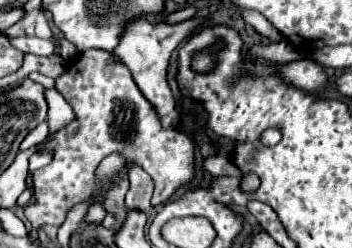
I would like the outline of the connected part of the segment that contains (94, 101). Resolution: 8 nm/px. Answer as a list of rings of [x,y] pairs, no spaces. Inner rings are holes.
[[[101,49],[79,53],[77,59],[67,65],[65,73],[55,79],[55,89],[73,107],[75,119],[49,135],[45,143],[37,145],[41,153],[51,153],[53,159],[43,169],[33,171],[35,201],[25,207],[25,217],[35,229],[41,225],[59,227],[65,221],[67,211],[77,203],[101,203],[107,191],[113,189],[129,171],[129,163],[143,167],[153,177],[155,187],[151,204],[154,207],[169,201],[177,187],[193,179],[193,141],[179,129],[161,127],[155,107],[141,95],[131,71],[125,67],[125,63],[117,61],[113,53]],[[111,153],[123,155],[125,165],[107,185],[99,187],[95,171]]]

